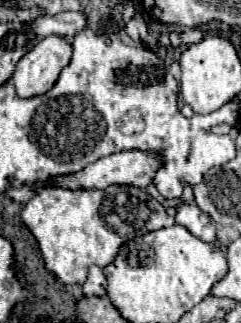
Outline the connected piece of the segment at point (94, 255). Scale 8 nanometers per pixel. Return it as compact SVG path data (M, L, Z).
M48 186L24 204L20 218L38 240L46 270L62 284L84 284L88 268L112 264L124 242L174 224L166 208L136 186L108 186L104 190Z

